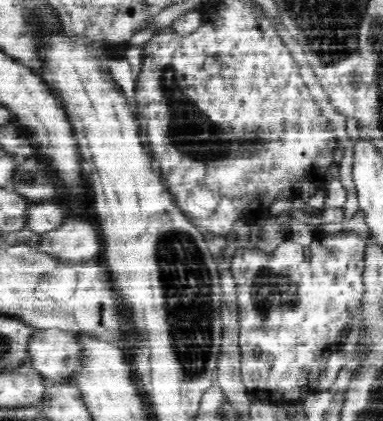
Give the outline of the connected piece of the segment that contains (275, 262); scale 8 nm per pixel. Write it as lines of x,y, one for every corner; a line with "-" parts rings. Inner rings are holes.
315,230
313,240
309,244
299,244
296,240
291,240
292,235
287,235
287,240
283,240
273,250
273,252
265,252
265,250
249,250
245,248
237,249
232,257
232,271
237,283
238,307
240,320
240,337
241,337
241,374
243,374
243,384
247,386
249,392
255,392
257,396
261,396
263,400
299,400
313,392
317,388
317,378
319,372
325,370
325,360
331,354
331,346
337,350
339,346
339,335
342,329
351,321
352,317
357,314
361,298
363,298
363,268
364,257
367,245
361,241
361,237
355,231
341,231
340,233
323,233

